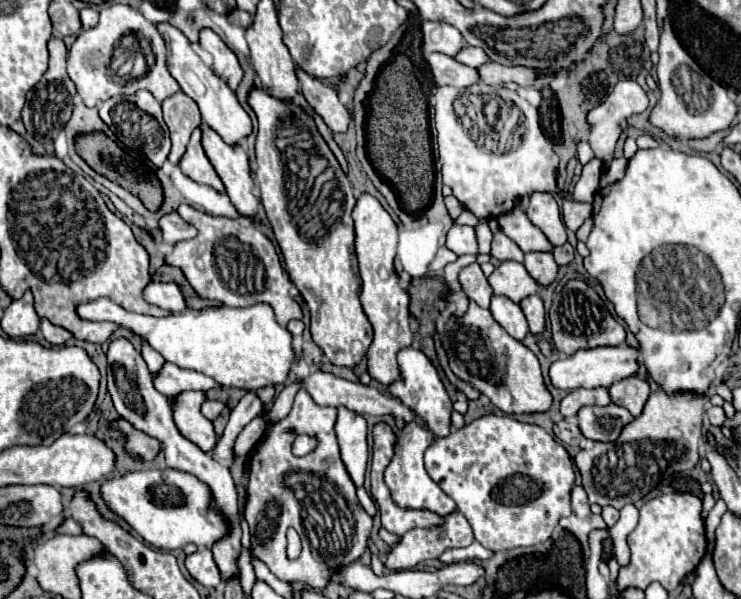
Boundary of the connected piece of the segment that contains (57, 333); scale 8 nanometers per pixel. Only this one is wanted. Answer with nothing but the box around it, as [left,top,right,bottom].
[41,319,73,345]

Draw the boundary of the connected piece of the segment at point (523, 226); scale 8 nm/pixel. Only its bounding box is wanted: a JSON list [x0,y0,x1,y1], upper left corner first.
[497,207,553,253]

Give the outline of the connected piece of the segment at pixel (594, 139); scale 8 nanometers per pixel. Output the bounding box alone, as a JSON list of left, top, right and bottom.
[587,81,649,163]

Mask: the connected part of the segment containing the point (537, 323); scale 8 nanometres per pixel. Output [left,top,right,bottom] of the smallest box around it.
[521,295,545,335]

